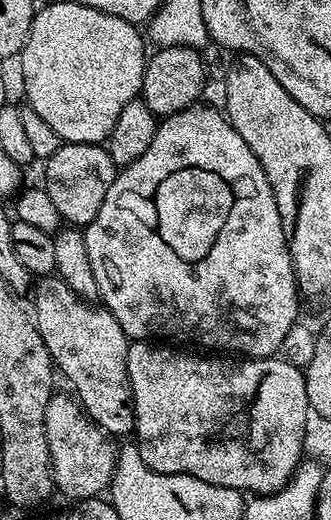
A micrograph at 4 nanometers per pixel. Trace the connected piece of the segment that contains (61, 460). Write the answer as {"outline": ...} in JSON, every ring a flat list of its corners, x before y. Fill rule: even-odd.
{"outline":[[70,393,67,394,52,394,45,408,45,436,49,440,51,477,55,480,55,490,67,498,98,498,110,487,119,459,117,442,112,435,106,434,97,423,91,421,83,413,83,407,78,401]]}

